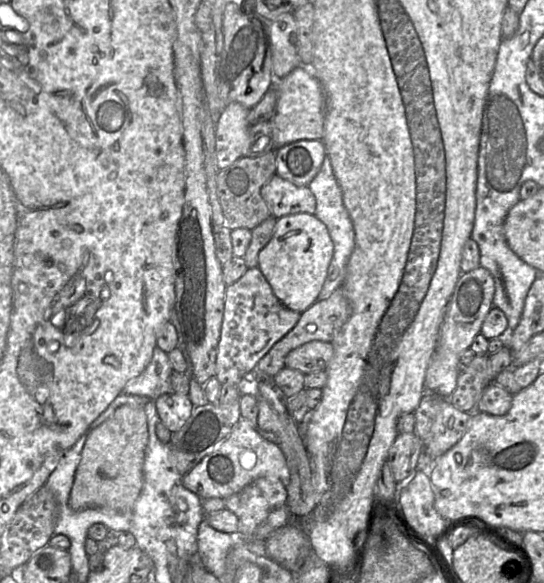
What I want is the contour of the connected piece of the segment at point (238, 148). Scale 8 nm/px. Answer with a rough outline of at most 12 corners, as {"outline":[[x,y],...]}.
{"outline":[[229,103],[216,123],[219,170],[246,156],[249,108]]}

